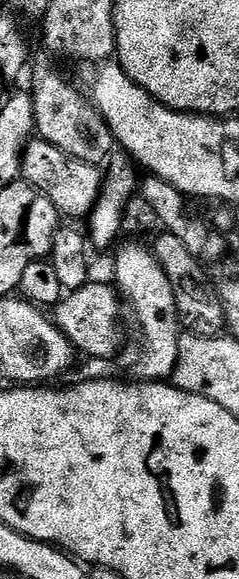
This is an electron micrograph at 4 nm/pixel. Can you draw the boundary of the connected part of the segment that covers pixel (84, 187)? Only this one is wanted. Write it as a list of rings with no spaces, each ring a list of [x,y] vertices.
[[[32,138],[22,151],[21,179],[32,185],[37,192],[44,193],[63,217],[82,216],[86,218],[93,210],[98,195],[102,193],[104,172],[97,164],[89,164],[80,158],[72,158],[64,154],[64,150],[52,146],[46,140]]]

